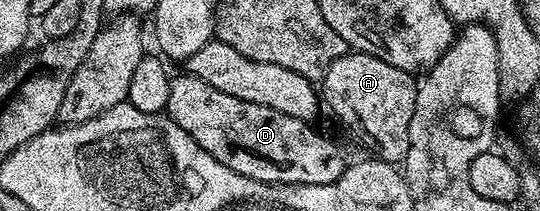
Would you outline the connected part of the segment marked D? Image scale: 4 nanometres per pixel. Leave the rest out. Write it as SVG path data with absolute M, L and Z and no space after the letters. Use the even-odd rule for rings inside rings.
M186 71L180 72L181 75L172 76L171 86L169 87L169 103L167 104L166 116L173 119L173 123L177 123L177 127L181 127L181 131L185 131L189 135L193 135L193 139L197 139L197 143L201 147L205 147L205 151L209 151L209 155L213 155L213 159L217 159L217 163L225 163L225 167L229 167L233 171L237 171L237 175L249 175L249 179L257 179L264 181L270 185L300 185L301 183L333 183L342 175L345 168L345 160L343 161L343 153L330 141L327 137L322 137L314 128L314 124L302 121L301 119L293 119L293 115L285 115L281 111L273 111L273 107L261 107L261 103L245 103L245 99L233 99L233 95L225 95L225 91L217 91L217 87L209 87L209 83L205 83L202 79L197 79L192 73Z

